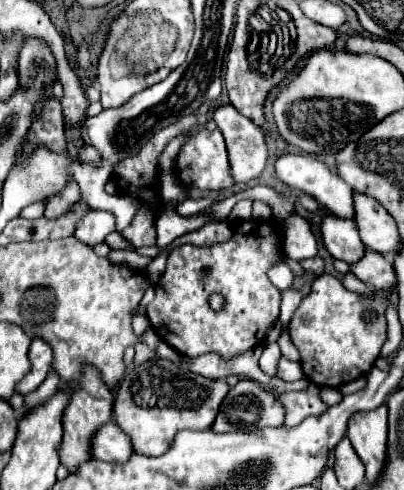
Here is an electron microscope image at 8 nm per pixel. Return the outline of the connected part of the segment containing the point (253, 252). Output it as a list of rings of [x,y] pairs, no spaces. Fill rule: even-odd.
[[[249,219],[235,221],[231,231],[233,235],[221,243],[175,247],[155,287],[155,299],[147,307],[147,317],[155,333],[181,355],[219,353],[229,361],[263,343],[267,329],[279,317],[281,289],[267,277],[267,271],[275,263],[283,263],[285,255],[279,225],[275,221]],[[211,293],[221,293],[227,299],[223,311],[211,311]]]

